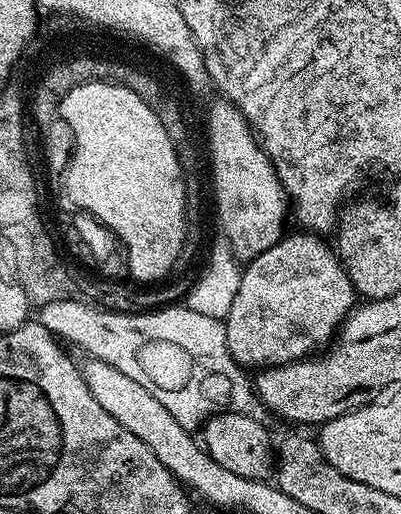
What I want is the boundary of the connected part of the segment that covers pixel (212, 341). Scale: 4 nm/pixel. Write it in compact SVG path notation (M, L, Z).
M79 297L54 300L54 304L39 307L38 320L61 343L69 347L77 346L80 350L89 350L87 353L91 357L118 368L118 372L130 376L130 380L138 380L138 384L149 390L154 400L158 400L158 404L162 404L162 408L166 408L166 412L170 412L170 416L174 416L174 420L178 420L182 428L189 432L199 431L209 416L221 412L253 416L261 413L262 403L256 396L253 383L230 356L223 321L202 316L185 304L149 310L147 314L121 314L114 310L102 310L88 300L80 301Z

